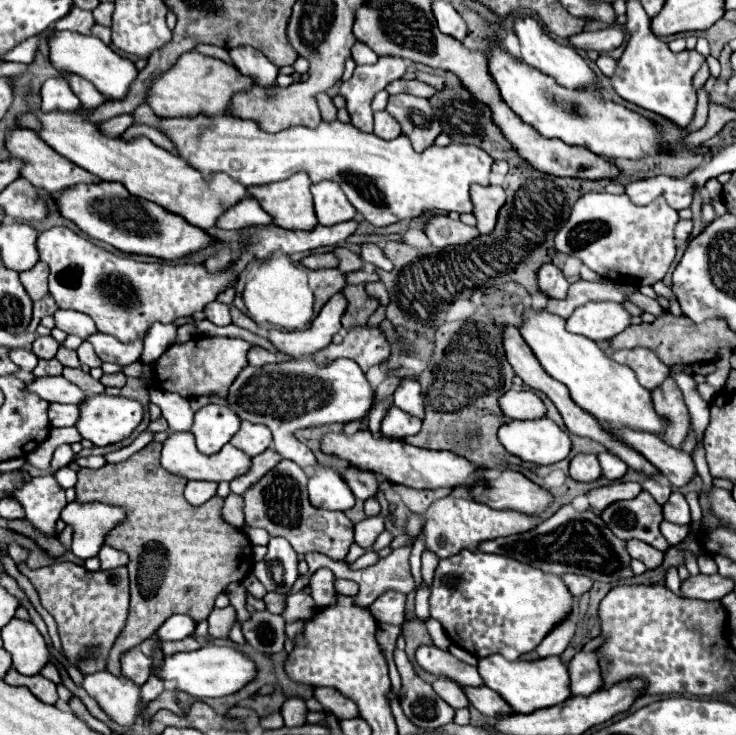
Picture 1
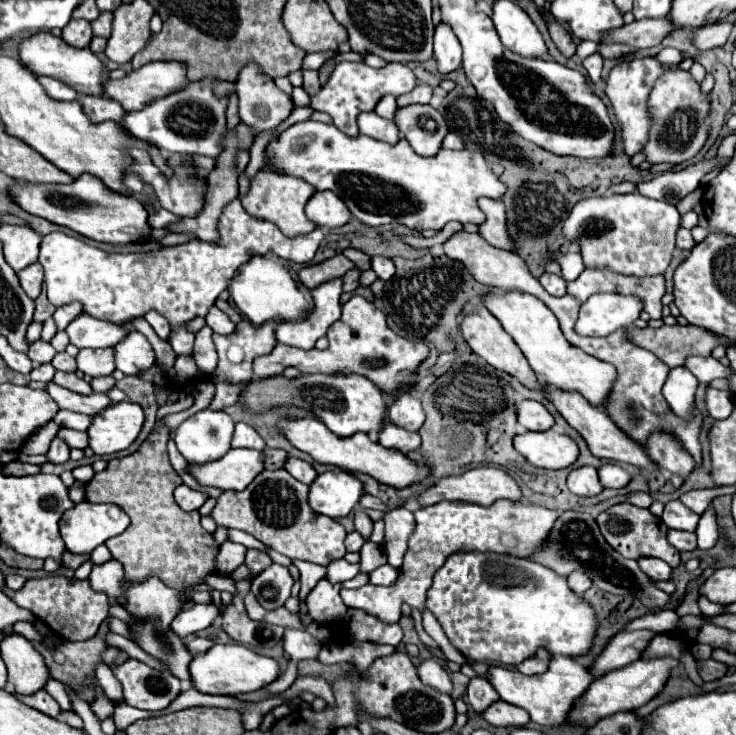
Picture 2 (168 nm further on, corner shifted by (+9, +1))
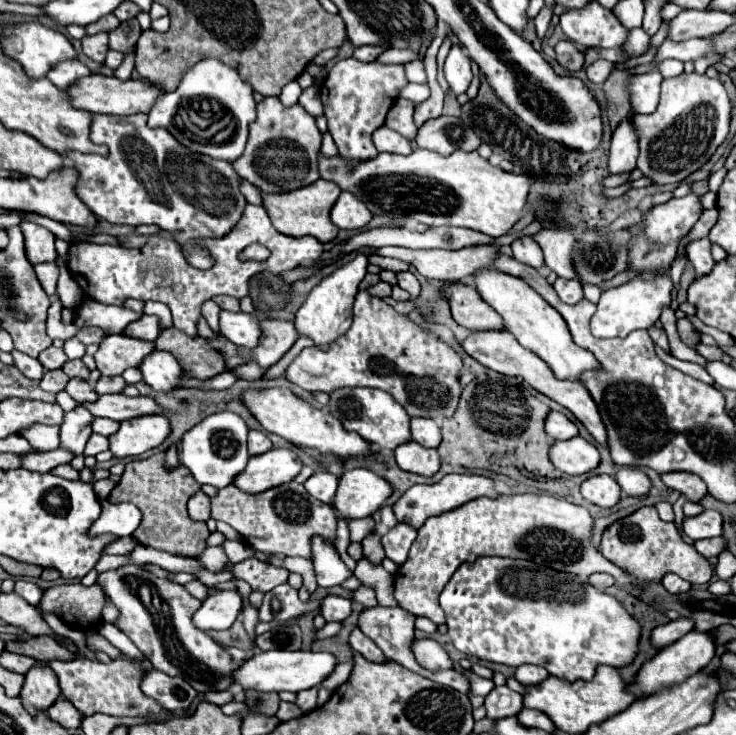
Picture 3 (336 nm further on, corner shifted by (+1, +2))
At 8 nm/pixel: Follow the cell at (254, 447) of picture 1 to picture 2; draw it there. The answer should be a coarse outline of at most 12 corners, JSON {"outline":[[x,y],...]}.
{"outline":[[237,423],[231,447],[263,451],[265,441],[251,425]]}

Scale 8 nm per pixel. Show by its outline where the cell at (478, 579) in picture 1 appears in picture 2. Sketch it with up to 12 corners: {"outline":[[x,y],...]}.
{"outline":[[459,551],[425,605],[471,661],[583,655],[595,611],[535,561]]}

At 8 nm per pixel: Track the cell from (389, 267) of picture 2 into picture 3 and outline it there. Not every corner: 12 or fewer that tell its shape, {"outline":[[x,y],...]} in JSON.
{"outline":[[399,272],[399,286],[411,294],[419,296],[421,284],[411,272]]}

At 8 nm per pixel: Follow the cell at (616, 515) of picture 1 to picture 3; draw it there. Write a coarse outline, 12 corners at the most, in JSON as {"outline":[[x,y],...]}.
{"outline":[[653,506],[609,526],[599,552],[639,582],[707,584],[711,564]]}

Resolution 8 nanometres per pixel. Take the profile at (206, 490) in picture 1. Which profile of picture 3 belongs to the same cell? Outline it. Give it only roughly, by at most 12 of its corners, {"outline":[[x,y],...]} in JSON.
{"outline":[[201,490],[189,498],[189,518],[207,522],[209,496]]}

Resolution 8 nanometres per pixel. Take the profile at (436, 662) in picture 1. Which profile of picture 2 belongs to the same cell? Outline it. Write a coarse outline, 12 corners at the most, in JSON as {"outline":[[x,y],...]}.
{"outline":[[469,679],[467,697],[477,713],[499,699],[487,679]]}

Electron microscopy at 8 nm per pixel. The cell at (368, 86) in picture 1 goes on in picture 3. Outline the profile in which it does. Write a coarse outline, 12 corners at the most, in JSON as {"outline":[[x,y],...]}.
{"outline":[[355,58],[331,68],[319,94],[347,162],[371,142],[407,78],[399,64]]}

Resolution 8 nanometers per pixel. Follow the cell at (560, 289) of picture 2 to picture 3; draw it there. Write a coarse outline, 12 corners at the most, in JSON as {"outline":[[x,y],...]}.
{"outline":[[557,278],[555,292],[567,304],[583,300],[579,280]]}

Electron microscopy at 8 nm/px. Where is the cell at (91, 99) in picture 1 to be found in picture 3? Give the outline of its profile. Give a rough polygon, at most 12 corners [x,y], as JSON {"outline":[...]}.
{"outline":[[147,114],[91,118],[107,156],[67,152],[109,224],[155,224],[187,262],[247,206],[225,160]]}

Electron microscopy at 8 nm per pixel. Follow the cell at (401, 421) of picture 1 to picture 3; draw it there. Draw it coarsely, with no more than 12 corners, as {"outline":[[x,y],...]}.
{"outline":[[417,442],[397,446],[401,470],[427,478],[441,466],[437,450]]}

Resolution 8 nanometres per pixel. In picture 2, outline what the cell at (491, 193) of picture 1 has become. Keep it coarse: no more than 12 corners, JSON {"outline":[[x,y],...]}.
{"outline":[[479,199],[485,221],[479,235],[493,247],[511,249],[505,205]]}

